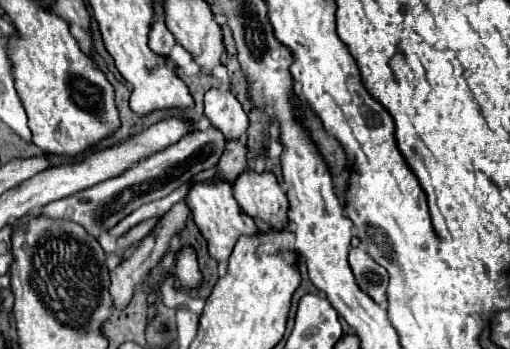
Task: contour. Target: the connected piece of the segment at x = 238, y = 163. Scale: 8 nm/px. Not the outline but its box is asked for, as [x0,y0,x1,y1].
[215,142,247,182]

